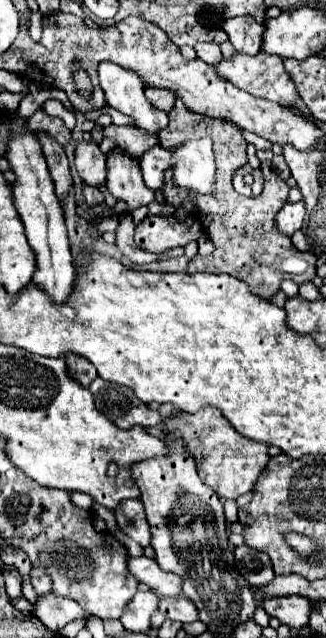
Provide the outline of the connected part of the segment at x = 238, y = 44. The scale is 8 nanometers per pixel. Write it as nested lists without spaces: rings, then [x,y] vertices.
[[[235,16],[225,20],[223,30],[229,36],[233,48],[241,54],[257,54],[259,52],[259,36],[263,32],[263,24],[253,16]]]

